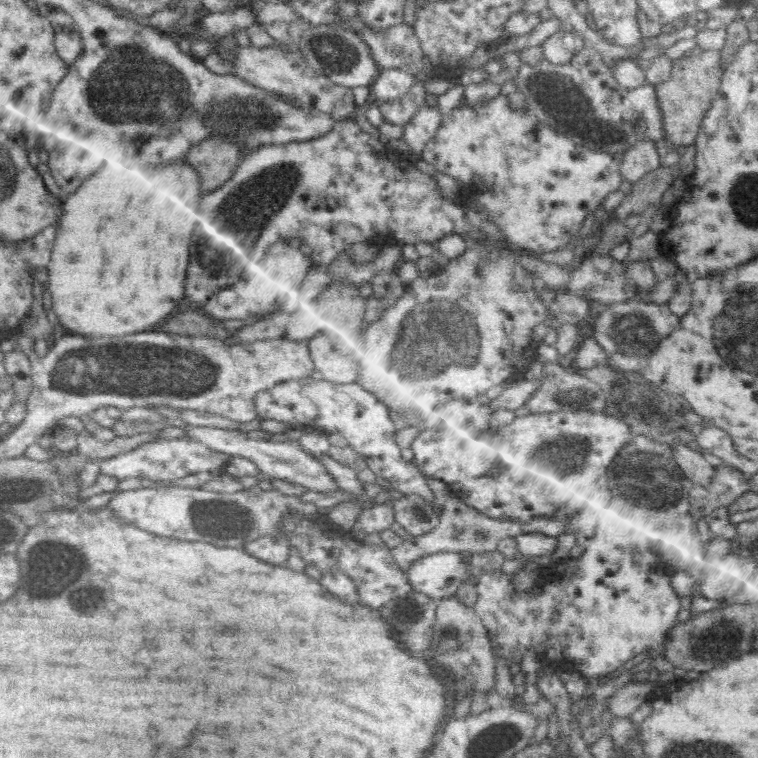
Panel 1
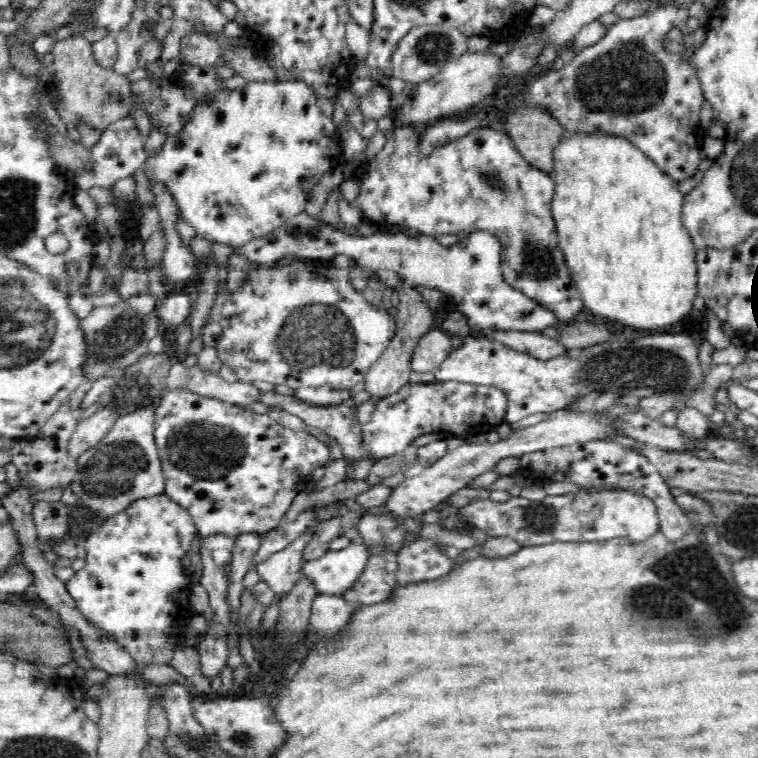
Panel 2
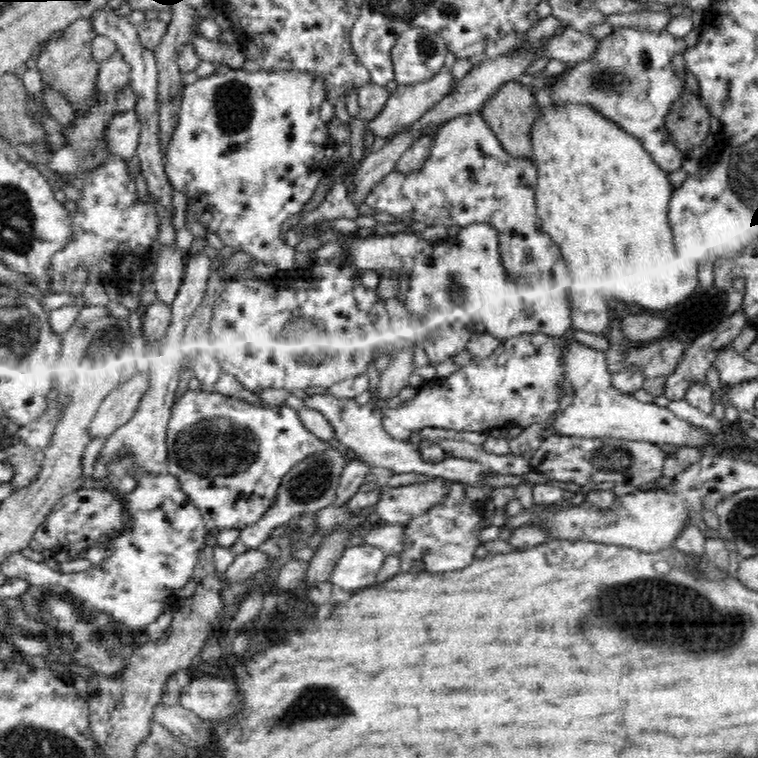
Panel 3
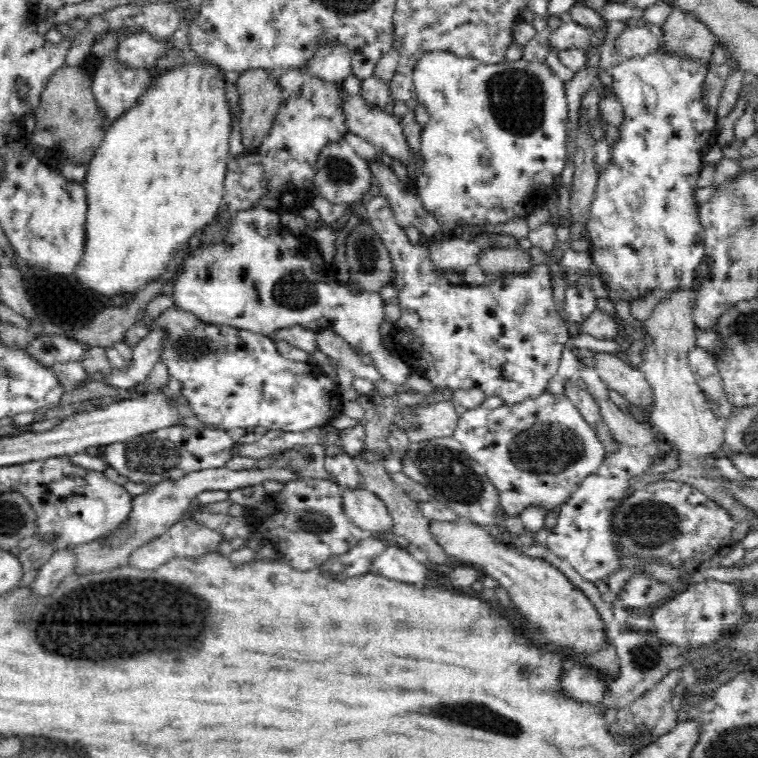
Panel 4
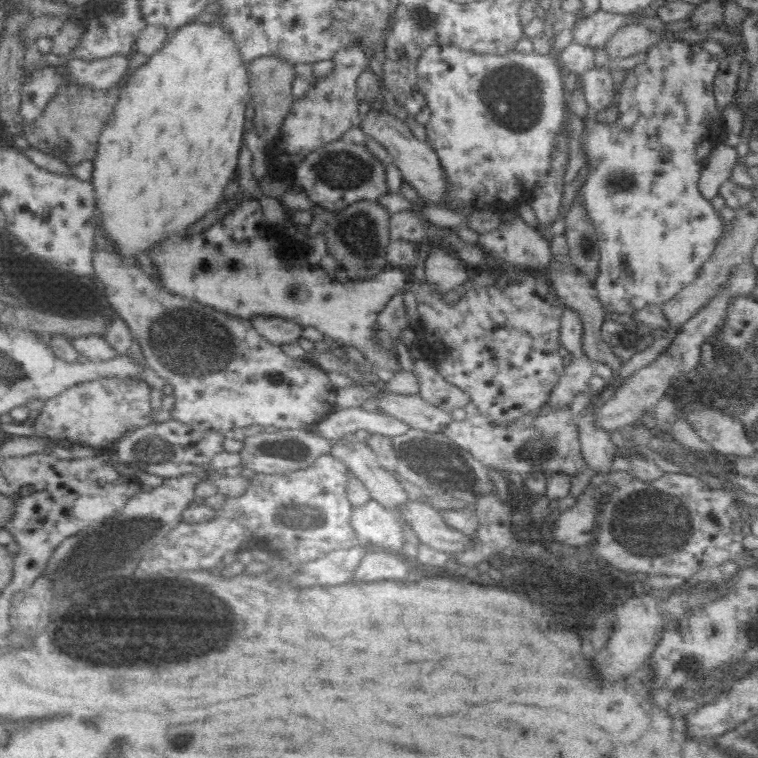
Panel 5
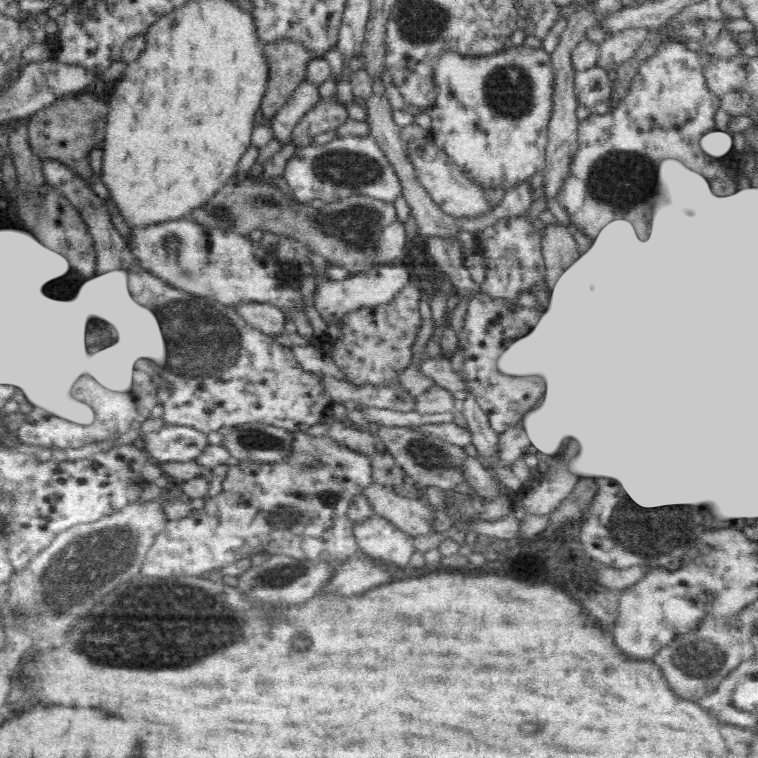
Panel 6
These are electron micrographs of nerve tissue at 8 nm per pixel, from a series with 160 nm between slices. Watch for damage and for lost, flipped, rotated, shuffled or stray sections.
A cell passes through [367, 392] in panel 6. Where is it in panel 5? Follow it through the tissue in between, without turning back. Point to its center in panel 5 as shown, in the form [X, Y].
[416, 414]

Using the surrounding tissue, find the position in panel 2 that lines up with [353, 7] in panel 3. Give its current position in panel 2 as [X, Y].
[361, 6]

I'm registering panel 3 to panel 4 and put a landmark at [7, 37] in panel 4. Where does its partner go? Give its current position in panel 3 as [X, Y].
[742, 38]

